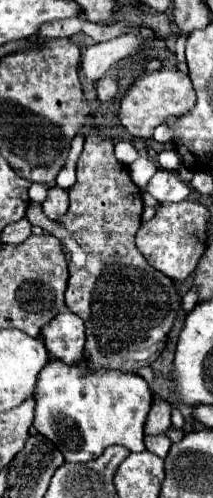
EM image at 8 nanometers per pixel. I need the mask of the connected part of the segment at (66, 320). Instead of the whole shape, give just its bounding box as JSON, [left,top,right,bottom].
[42,311,86,363]

